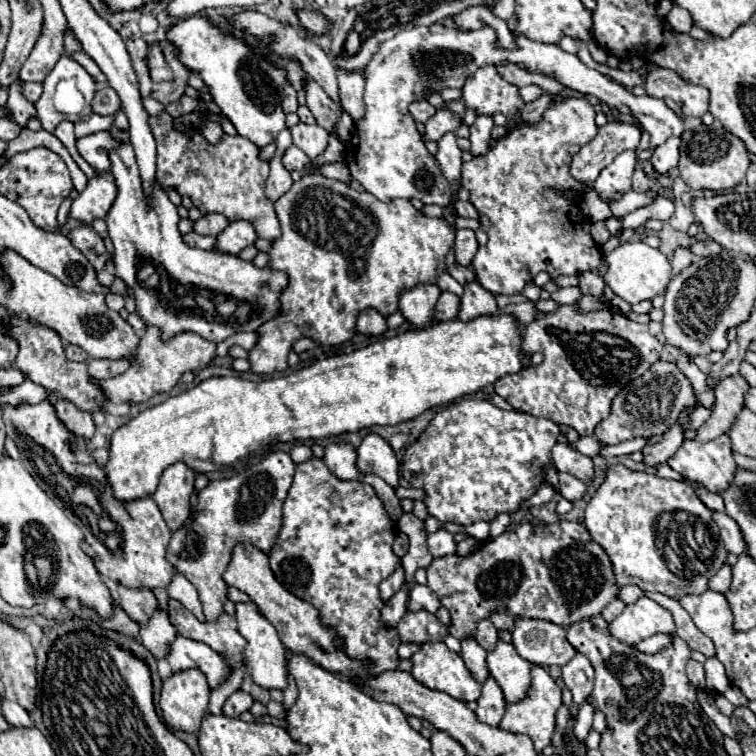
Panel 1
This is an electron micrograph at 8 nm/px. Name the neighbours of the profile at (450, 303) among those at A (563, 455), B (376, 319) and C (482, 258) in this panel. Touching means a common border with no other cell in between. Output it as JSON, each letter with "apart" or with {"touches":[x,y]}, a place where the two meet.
{"A":"apart","B":"apart","C":"apart"}

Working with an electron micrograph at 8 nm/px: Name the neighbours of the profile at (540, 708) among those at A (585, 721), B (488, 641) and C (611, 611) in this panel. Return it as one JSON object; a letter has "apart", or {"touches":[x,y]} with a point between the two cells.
{"A":"apart","B":"apart","C":"apart"}

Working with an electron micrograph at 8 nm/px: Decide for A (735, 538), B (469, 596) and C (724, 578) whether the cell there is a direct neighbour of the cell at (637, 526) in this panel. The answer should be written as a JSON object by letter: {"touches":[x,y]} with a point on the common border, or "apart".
{"A":{"touches":[719,533]},"B":{"touches":[605,552]},"C":{"touches":[715,573]}}

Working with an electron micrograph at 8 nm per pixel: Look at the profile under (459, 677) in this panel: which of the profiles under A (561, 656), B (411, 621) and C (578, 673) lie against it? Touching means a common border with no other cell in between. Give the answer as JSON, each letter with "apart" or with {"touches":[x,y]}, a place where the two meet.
{"A":"apart","B":{"touches":[431,641]},"C":"apart"}

